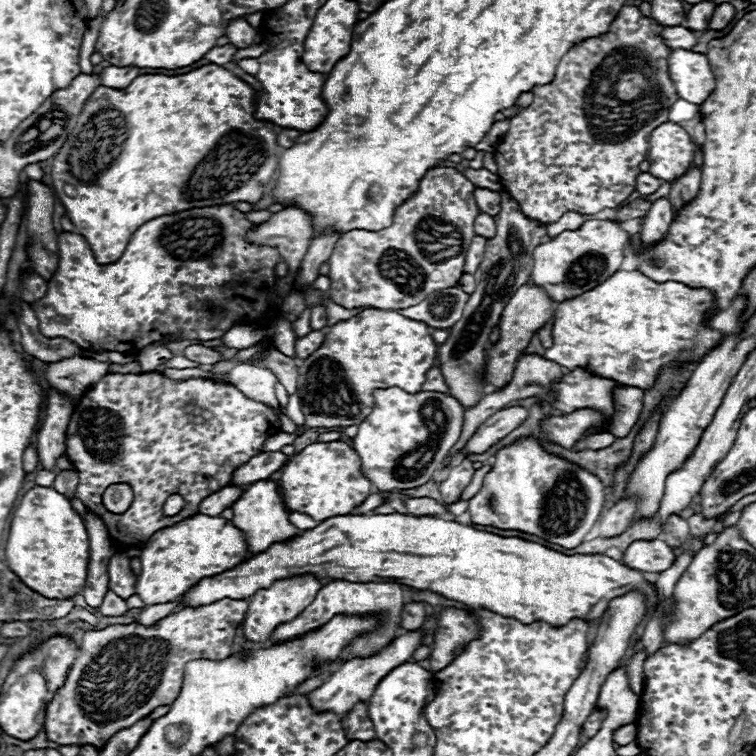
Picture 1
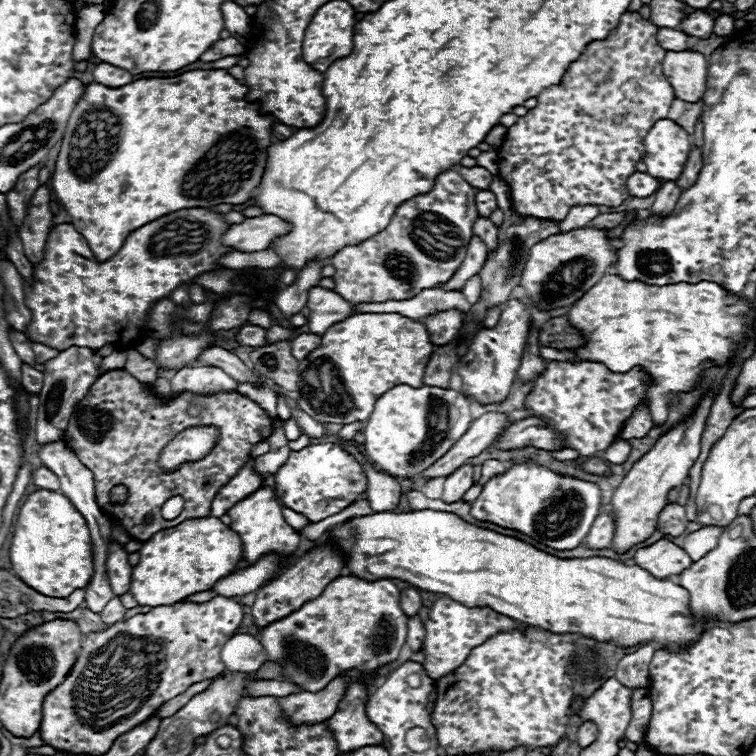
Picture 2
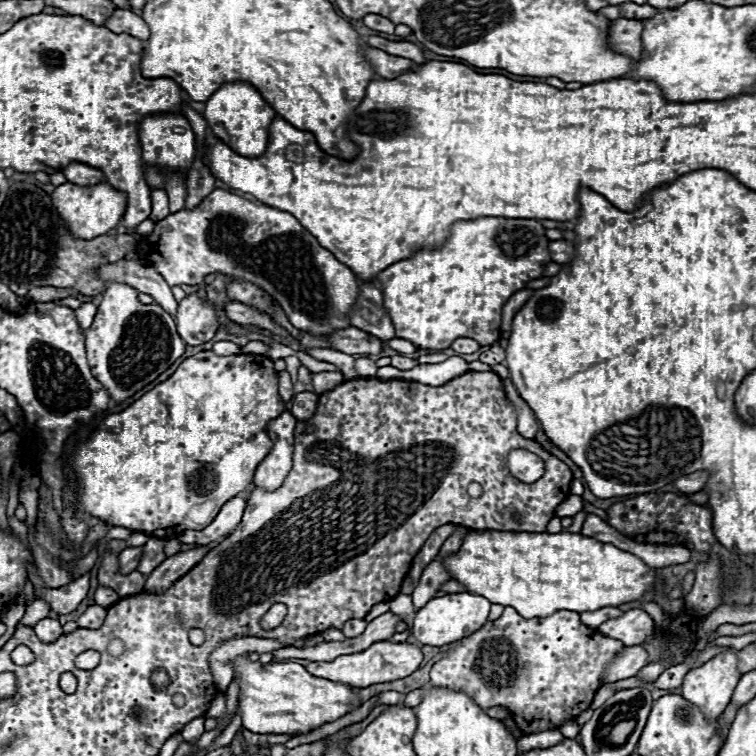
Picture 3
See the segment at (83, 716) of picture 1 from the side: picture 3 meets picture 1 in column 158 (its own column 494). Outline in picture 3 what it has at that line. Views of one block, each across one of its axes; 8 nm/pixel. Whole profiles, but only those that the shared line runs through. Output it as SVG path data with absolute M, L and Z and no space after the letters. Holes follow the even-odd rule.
M510 606L504 608L502 616L494 622L486 622L480 630L464 640L450 644L452 648L432 666L430 678L434 686L448 686L454 690L468 692L478 706L492 708L504 706L512 712L514 722L524 734L556 730L560 722L576 718L580 712L588 710L596 690L600 688L600 676L604 674L608 662L622 652L624 644L602 636L598 630L588 628L580 622L578 614L568 610L558 610L548 618L524 618Z

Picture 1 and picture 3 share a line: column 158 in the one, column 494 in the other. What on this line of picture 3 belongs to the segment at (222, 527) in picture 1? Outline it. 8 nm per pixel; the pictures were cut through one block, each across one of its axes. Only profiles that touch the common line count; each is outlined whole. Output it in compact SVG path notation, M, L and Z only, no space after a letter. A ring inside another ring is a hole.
M472 530L462 548L442 558L442 564L468 592L484 596L492 604L512 606L524 618L550 616L556 610L592 612L604 606L620 606L638 600L662 580L634 554L574 532L504 534Z

